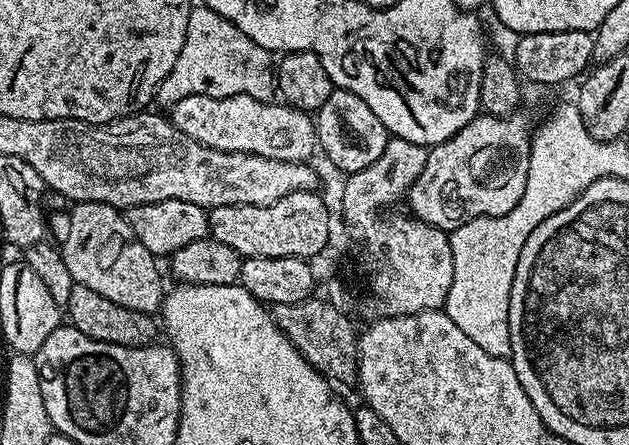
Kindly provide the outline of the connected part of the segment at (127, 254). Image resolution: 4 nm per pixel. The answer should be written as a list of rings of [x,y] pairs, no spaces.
[[[74,203],[71,209],[50,215],[48,227],[55,236],[54,241],[61,251],[67,269],[71,273],[74,283],[87,286],[97,294],[109,298],[111,301],[136,312],[156,313],[164,300],[165,286],[161,284],[159,276],[158,259],[137,238],[128,219],[124,218],[122,211],[107,203]]]

